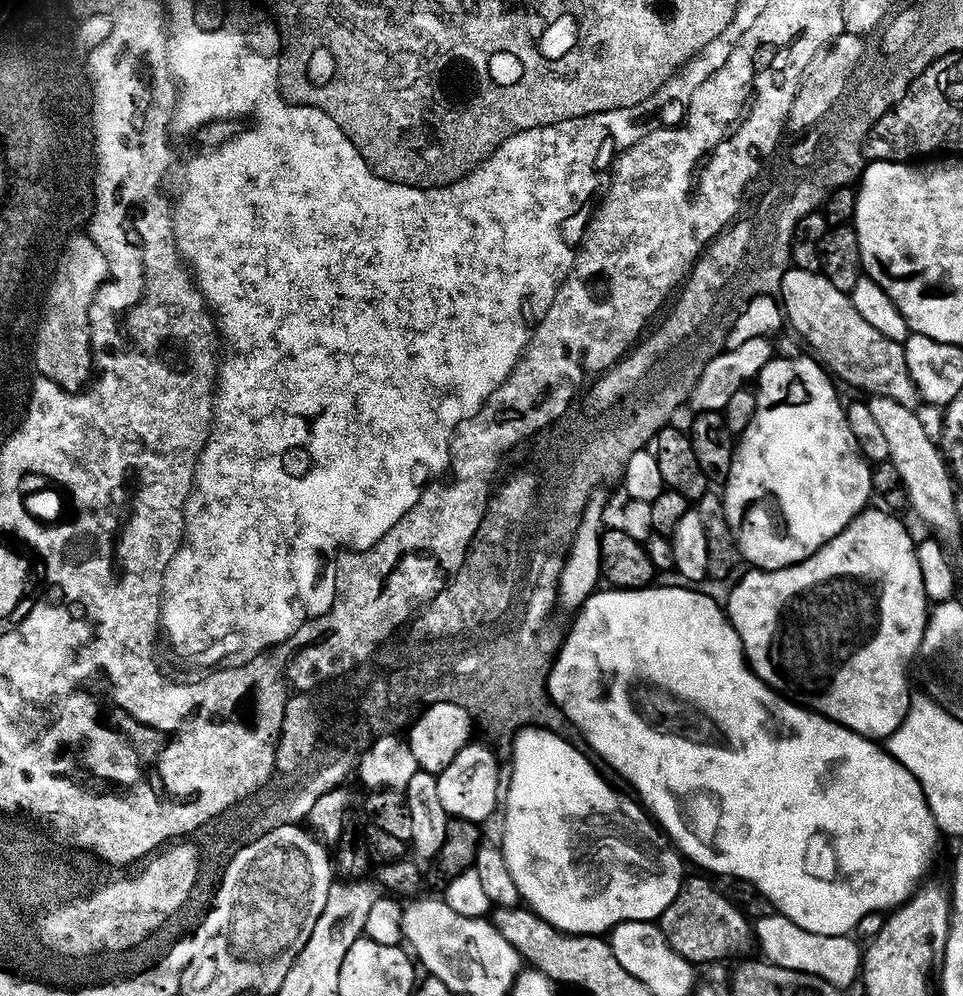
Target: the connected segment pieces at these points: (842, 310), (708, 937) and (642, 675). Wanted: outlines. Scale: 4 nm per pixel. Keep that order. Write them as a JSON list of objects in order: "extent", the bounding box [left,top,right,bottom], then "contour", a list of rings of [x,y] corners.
[{"extent":[778,267,918,405],"contour":[[[789,267],[785,272],[778,289],[778,300],[787,323],[789,320],[796,324],[797,334],[813,348],[811,351],[821,365],[837,381],[845,380],[872,396],[885,396],[899,404],[915,405],[918,393],[908,373],[903,343],[886,338],[886,334],[878,334],[878,330],[858,314],[851,295],[840,292],[838,286],[825,283],[824,288],[816,292],[816,278],[818,280],[816,272],[801,268]]]},{"extent":[658,875,754,966],"contour":[[[689,875],[680,883],[680,889],[674,902],[670,902],[670,906],[666,906],[658,923],[668,945],[678,954],[682,954],[682,958],[686,958],[693,966],[700,966],[700,964],[710,963],[711,960],[720,960],[730,952],[746,947],[748,943],[751,945],[754,940],[754,928],[750,920],[748,924],[747,918],[708,881],[711,879],[707,875],[696,875],[700,876]]]},{"extent":[548,586,942,936],"contour":[[[692,586],[656,587],[604,590],[608,592],[596,590],[572,616],[572,629],[556,660],[554,656],[551,661],[548,673],[548,695],[564,709],[569,725],[573,729],[576,727],[584,735],[585,742],[640,795],[639,803],[647,809],[651,819],[687,859],[689,856],[700,867],[697,869],[708,874],[717,872],[720,876],[737,876],[753,884],[776,907],[773,909],[779,915],[790,918],[790,922],[802,926],[802,930],[827,936],[846,936],[869,913],[884,914],[899,908],[927,877],[924,875],[936,856],[936,843],[942,837],[942,829],[936,823],[936,815],[924,797],[918,778],[890,755],[887,747],[880,745],[879,748],[873,737],[855,732],[811,707],[791,704],[786,697],[779,696],[744,661],[744,644],[728,621],[725,609],[721,605],[719,608],[706,593],[695,592]]]}]

